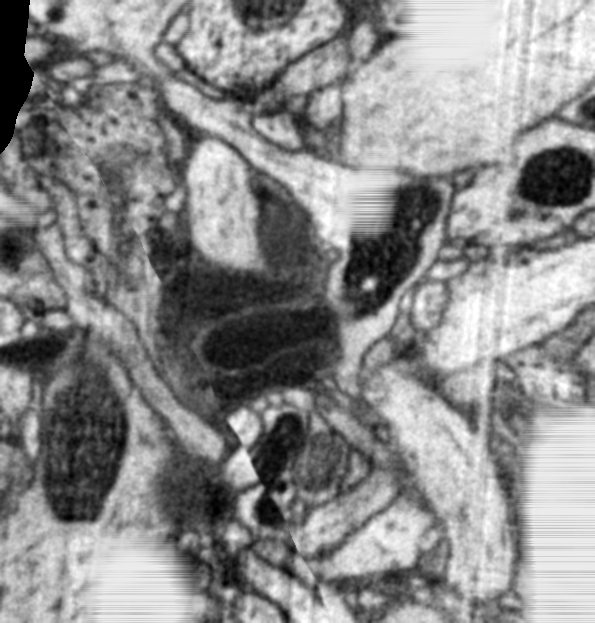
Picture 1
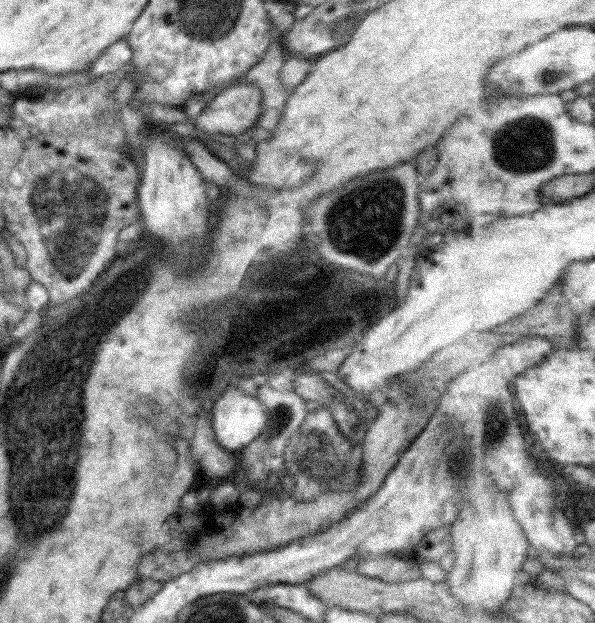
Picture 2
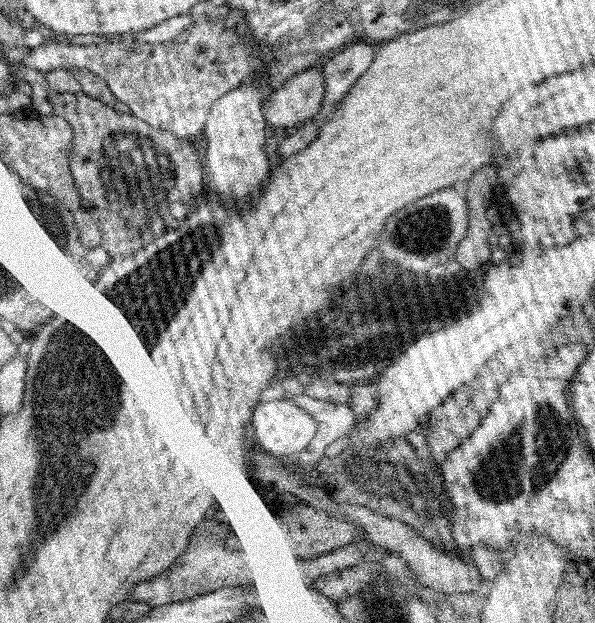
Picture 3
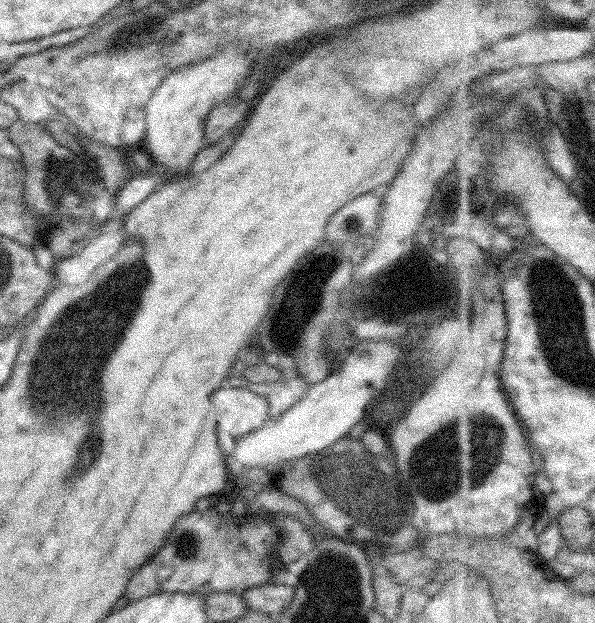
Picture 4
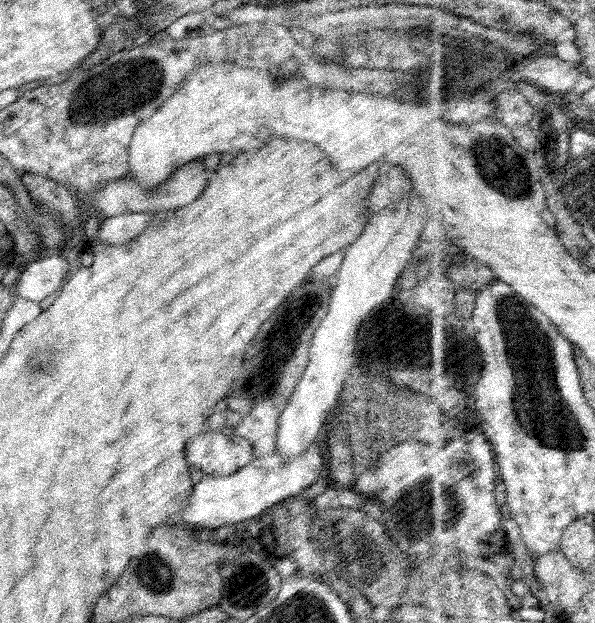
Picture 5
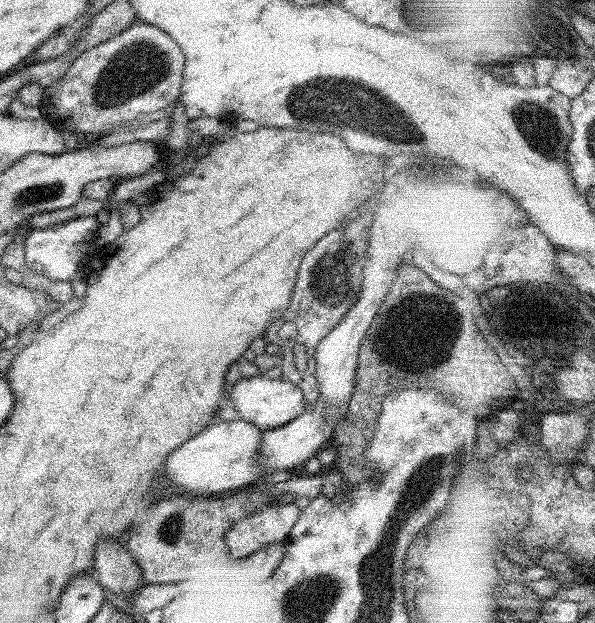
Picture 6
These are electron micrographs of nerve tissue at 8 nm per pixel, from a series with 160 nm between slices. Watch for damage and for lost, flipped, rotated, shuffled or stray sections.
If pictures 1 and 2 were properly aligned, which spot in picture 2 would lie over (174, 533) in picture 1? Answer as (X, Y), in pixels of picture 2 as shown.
(147, 536)

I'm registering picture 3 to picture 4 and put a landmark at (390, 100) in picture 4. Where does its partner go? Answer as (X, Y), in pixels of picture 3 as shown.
(457, 110)

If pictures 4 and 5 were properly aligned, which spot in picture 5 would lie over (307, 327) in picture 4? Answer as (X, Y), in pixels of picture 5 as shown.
(281, 376)

